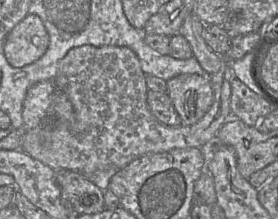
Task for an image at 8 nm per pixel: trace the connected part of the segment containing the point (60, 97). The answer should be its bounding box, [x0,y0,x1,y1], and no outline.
[21,45,233,178]

